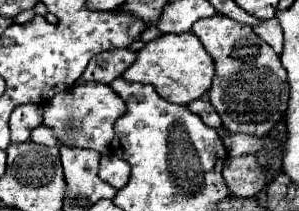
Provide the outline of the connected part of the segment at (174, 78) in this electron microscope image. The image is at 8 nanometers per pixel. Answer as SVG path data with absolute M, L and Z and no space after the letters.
M181 33L181 35L163 35L159 39L153 39L147 43L139 53L137 61L125 71L125 81L137 81L137 83L149 83L155 87L155 91L177 105L187 105L195 99L201 99L213 81L215 65L211 55L205 51L201 41L193 33Z

